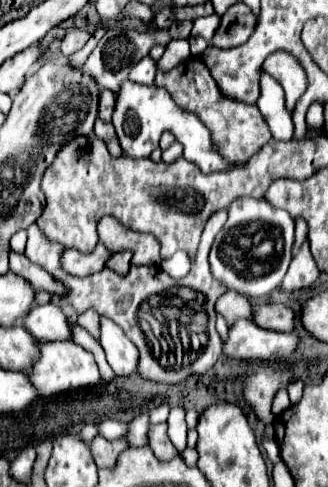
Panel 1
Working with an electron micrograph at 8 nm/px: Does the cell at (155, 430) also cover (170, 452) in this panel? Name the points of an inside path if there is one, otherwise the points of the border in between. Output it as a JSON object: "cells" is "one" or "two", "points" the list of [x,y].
{"cells":"one","points":[[156,445]]}

